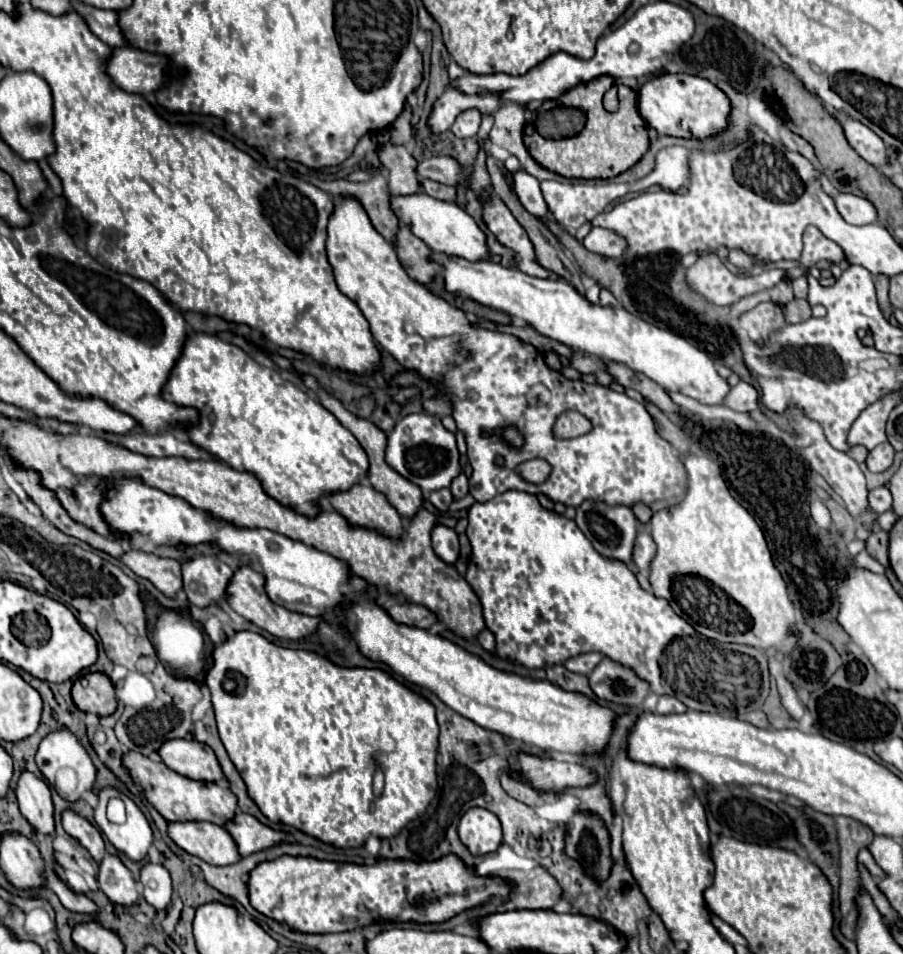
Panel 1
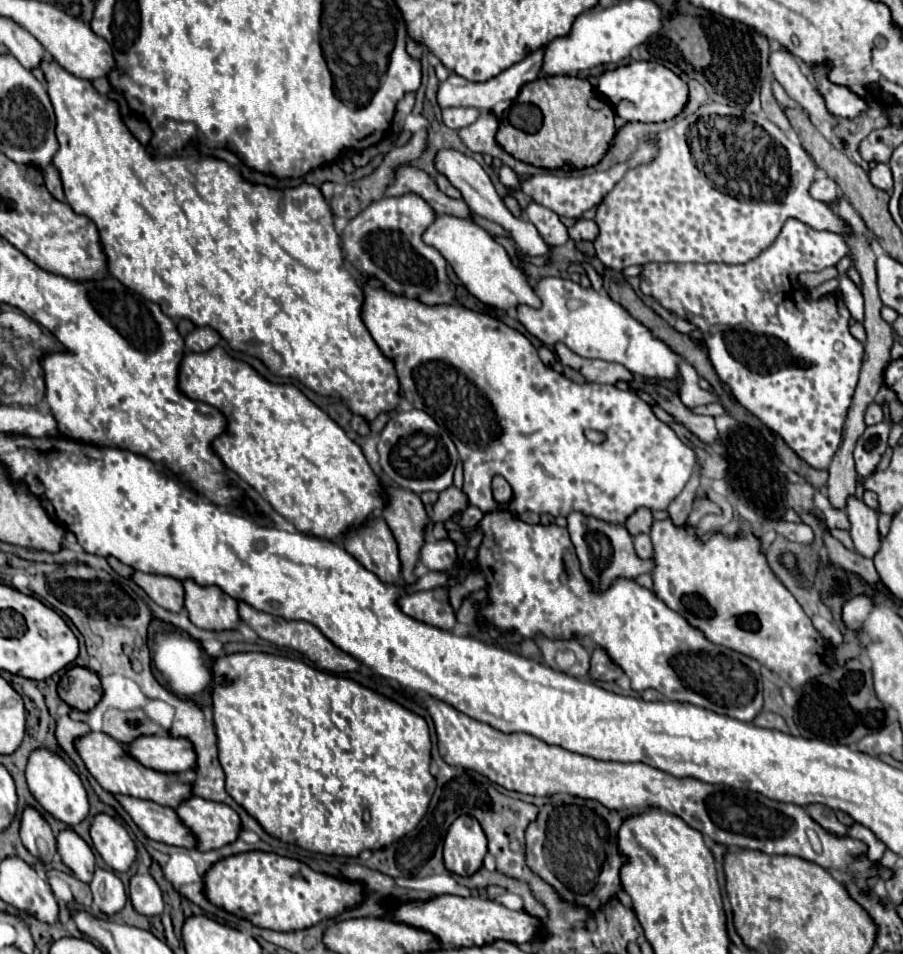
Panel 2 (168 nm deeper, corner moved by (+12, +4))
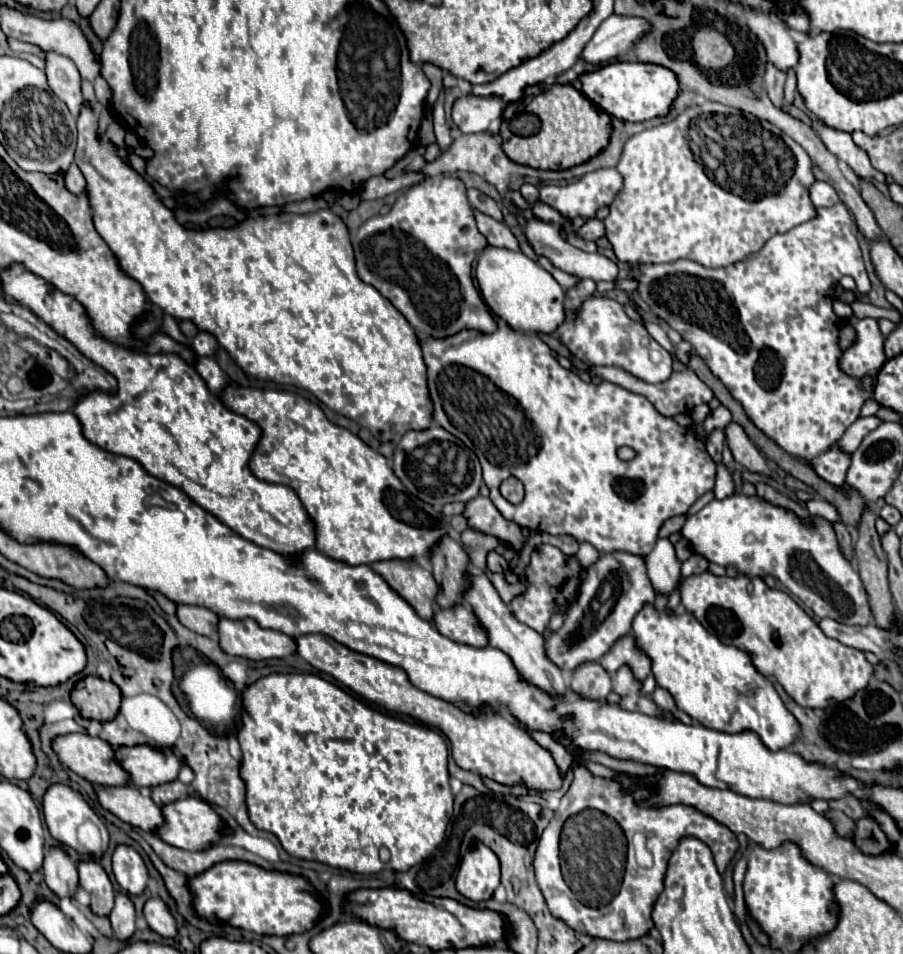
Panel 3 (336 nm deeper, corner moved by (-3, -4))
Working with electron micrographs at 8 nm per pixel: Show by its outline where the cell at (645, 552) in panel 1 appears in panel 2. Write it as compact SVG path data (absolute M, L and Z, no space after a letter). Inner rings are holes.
M640 533L640 535L634 535L634 549L636 549L636 555L640 559L650 559L652 555L652 541L646 533Z

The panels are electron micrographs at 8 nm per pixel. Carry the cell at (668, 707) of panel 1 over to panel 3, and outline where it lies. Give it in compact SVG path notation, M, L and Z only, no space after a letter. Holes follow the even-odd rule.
M657 687L657 689L653 691L653 699L655 699L655 703L657 703L663 711L671 711L671 713L675 713L683 723L693 723L685 713L681 713L681 711L677 709L677 705L675 705L675 701L673 701L673 697L671 697L671 693L669 693L667 689Z

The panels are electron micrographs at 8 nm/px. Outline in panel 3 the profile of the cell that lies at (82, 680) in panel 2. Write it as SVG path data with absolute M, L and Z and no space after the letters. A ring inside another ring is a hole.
M89 675L75 685L71 701L79 709L81 717L111 721L121 705L121 689L113 681L103 681L97 675Z

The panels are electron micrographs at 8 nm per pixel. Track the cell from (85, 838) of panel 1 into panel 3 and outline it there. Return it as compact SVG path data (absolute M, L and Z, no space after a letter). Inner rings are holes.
M87 859L87 861L81 861L77 869L79 869L79 885L91 897L91 911L99 917L109 915L113 909L115 891L103 867L97 861Z

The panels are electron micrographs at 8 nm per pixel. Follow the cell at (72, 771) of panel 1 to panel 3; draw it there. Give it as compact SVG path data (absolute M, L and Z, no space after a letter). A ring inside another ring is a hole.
M53 785L47 789L43 799L43 813L49 833L57 843L75 849L79 855L85 855L85 849L77 841L77 827L85 821L93 821L101 831L103 851L107 851L109 835L105 825L87 805L87 801L67 785Z

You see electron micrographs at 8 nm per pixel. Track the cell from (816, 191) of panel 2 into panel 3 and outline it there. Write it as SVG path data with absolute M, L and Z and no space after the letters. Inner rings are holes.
M815 181L809 187L809 197L815 207L831 207L839 203L839 195L835 195L835 189L825 181Z

